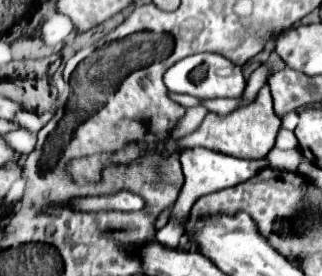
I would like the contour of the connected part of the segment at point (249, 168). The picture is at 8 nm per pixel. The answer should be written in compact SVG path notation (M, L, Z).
M194 148L194 150L182 152L180 164L182 164L182 172L184 172L186 182L180 190L178 200L184 200L186 204L194 204L204 194L210 194L210 192L216 192L222 188L230 188L230 186L236 186L236 184L252 178L254 174L258 174L262 168L268 166L268 158L262 158L262 160L226 160L224 154L204 150L204 148Z

